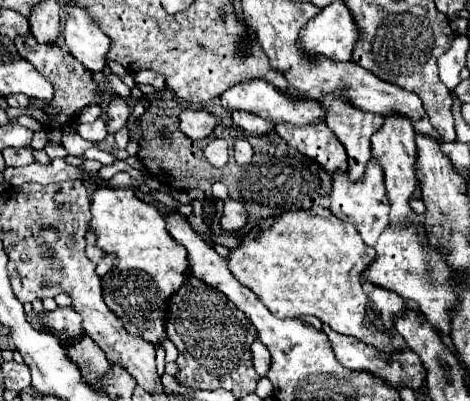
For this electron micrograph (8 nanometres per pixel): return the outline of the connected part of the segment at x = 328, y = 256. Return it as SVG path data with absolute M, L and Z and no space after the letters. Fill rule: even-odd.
M313 206L309 210L297 210L297 212L283 212L279 216L269 216L265 220L261 220L253 228L253 232L247 232L241 236L239 246L233 248L227 256L229 270L235 274L235 278L241 284L245 284L249 290L253 290L275 316L301 318L305 314L311 314L311 316L317 316L321 322L329 324L335 332L353 336L361 342L367 342L367 344L379 348L383 354L389 354L393 350L407 348L403 338L393 328L393 318L403 310L405 302L399 294L377 288L373 284L365 284L365 280L359 278L359 272L363 270L363 266L367 266L367 262L371 262L371 258L375 258L375 250L371 246L363 244L355 226L345 224L343 220L335 218L323 206ZM367 304L369 304L369 308L379 310L379 316L381 316L383 324L387 326L385 332L375 330L373 324L371 324L371 328L367 326L367 320L365 320Z

